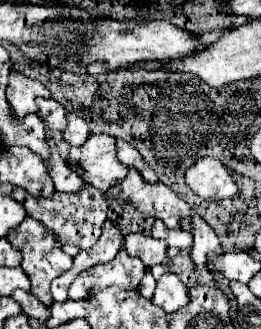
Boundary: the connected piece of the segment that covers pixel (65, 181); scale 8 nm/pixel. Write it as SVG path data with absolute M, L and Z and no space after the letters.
M48 138L48 142L50 142L50 148L52 148L52 160L48 162L48 170L50 170L50 176L54 180L56 190L68 192L68 194L70 192L80 192L80 188L84 188L82 178L76 176L76 172L72 172L72 168L60 158L54 140Z

